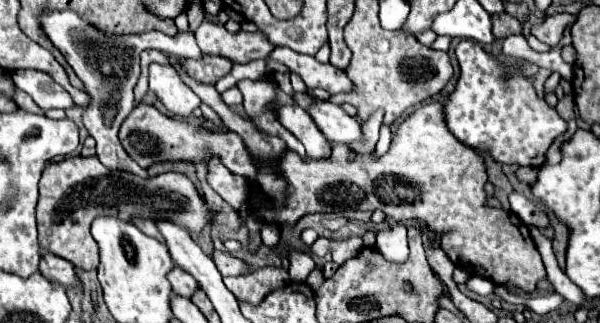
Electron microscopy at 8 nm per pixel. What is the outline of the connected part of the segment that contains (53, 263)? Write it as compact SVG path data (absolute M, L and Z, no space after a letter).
M43 252L41 256L41 264L39 264L39 272L49 278L49 282L53 284L61 284L65 288L77 288L81 286L81 280L75 272L75 266L59 256L53 256L53 254L47 254Z

